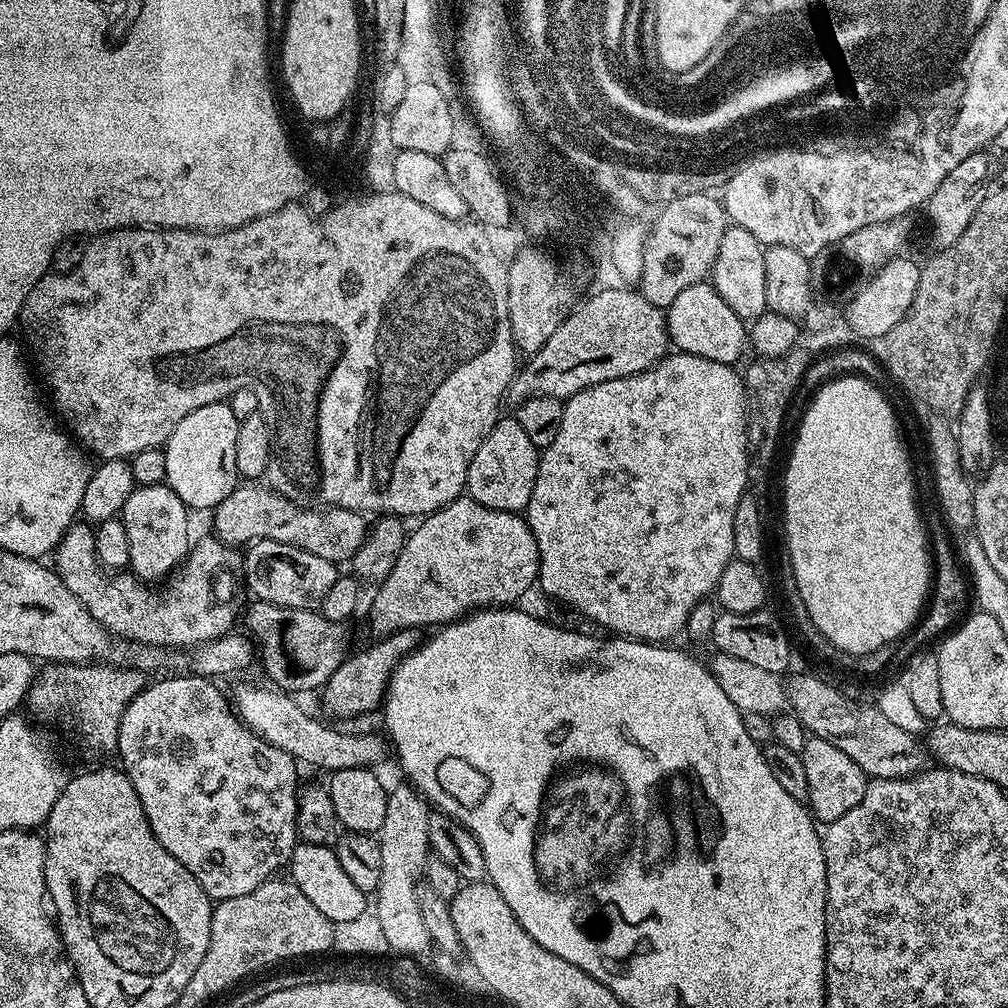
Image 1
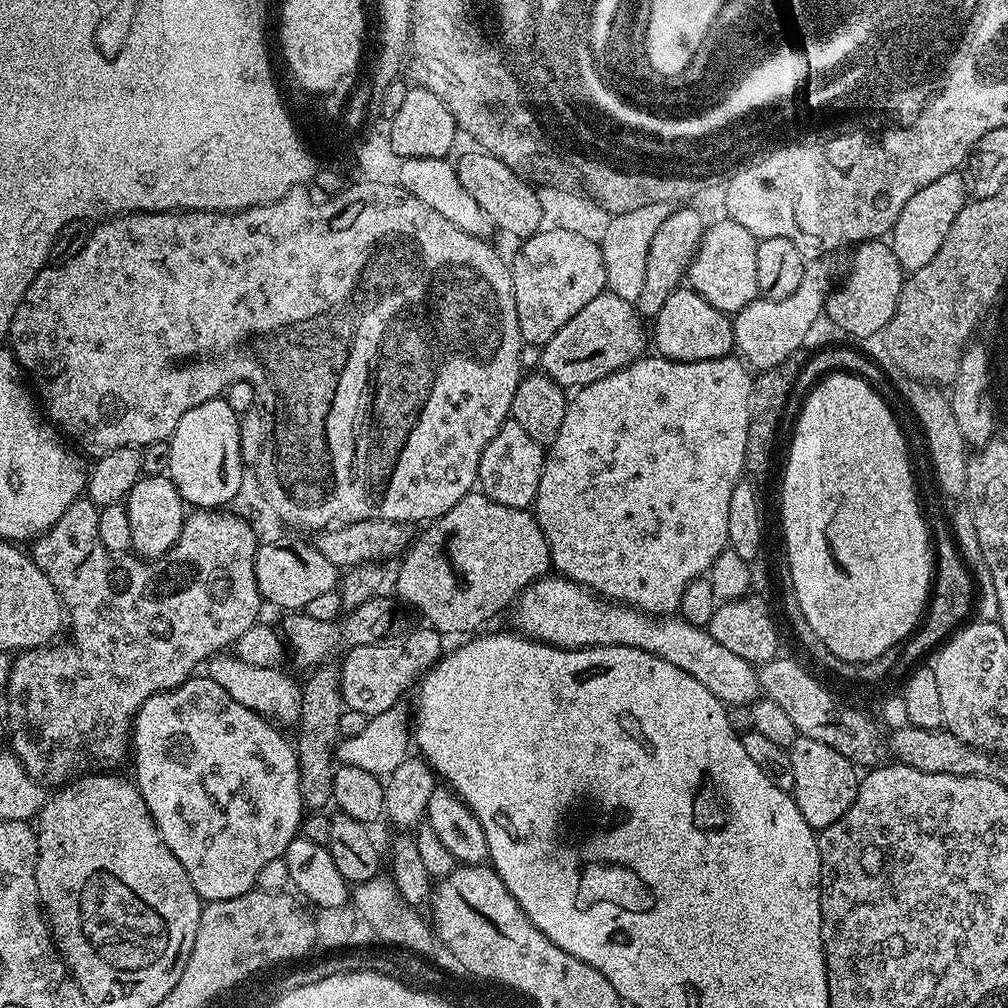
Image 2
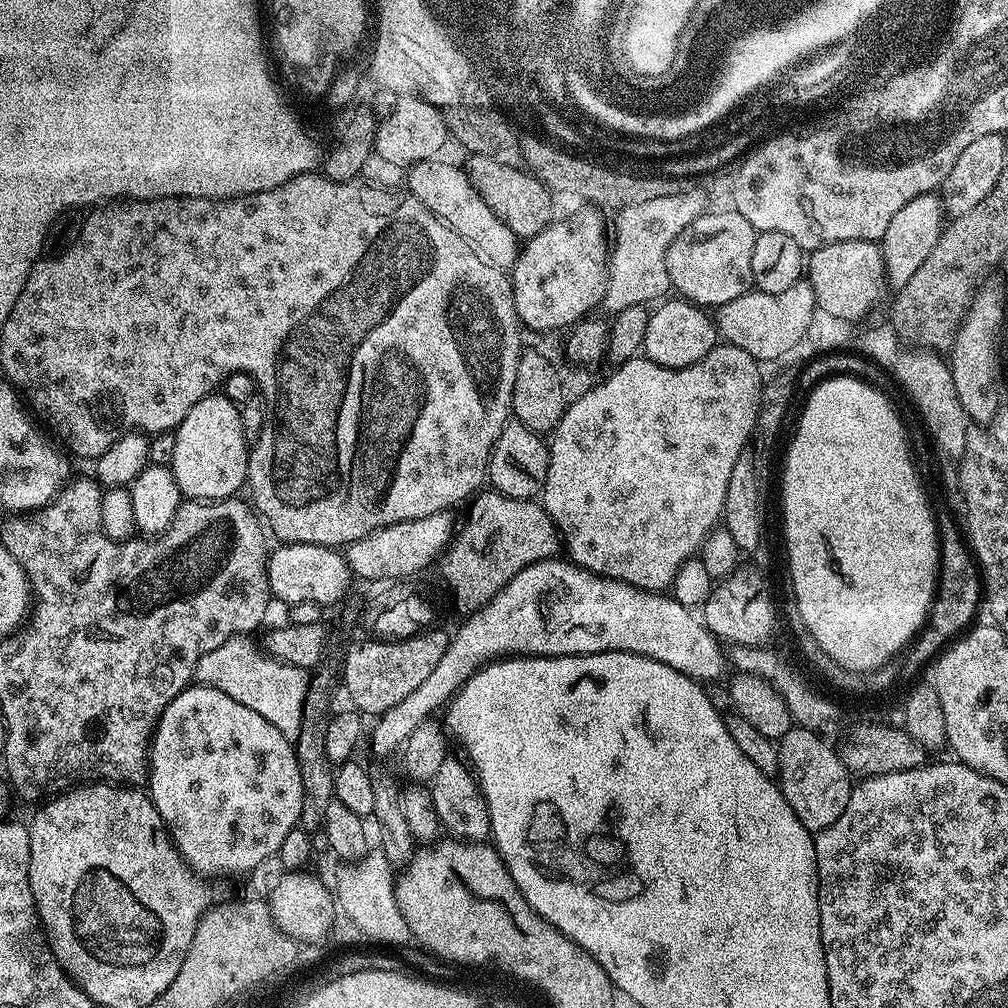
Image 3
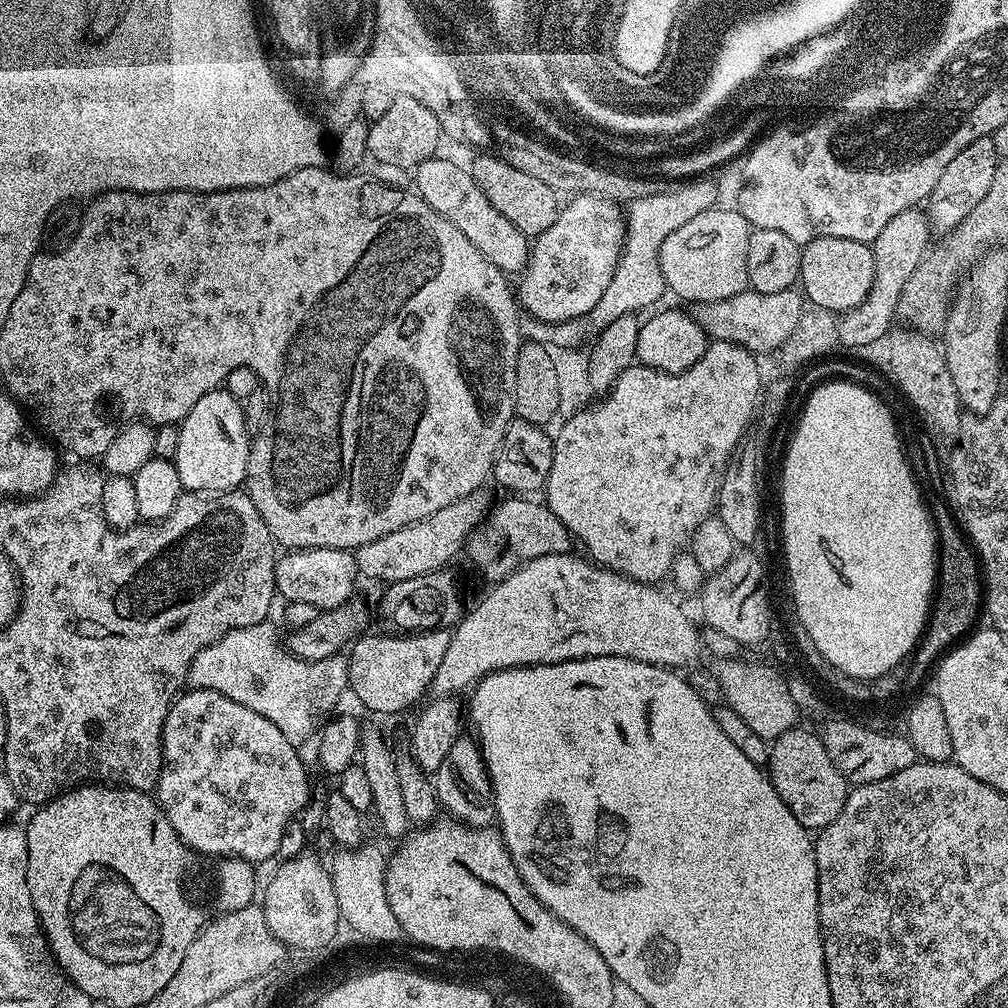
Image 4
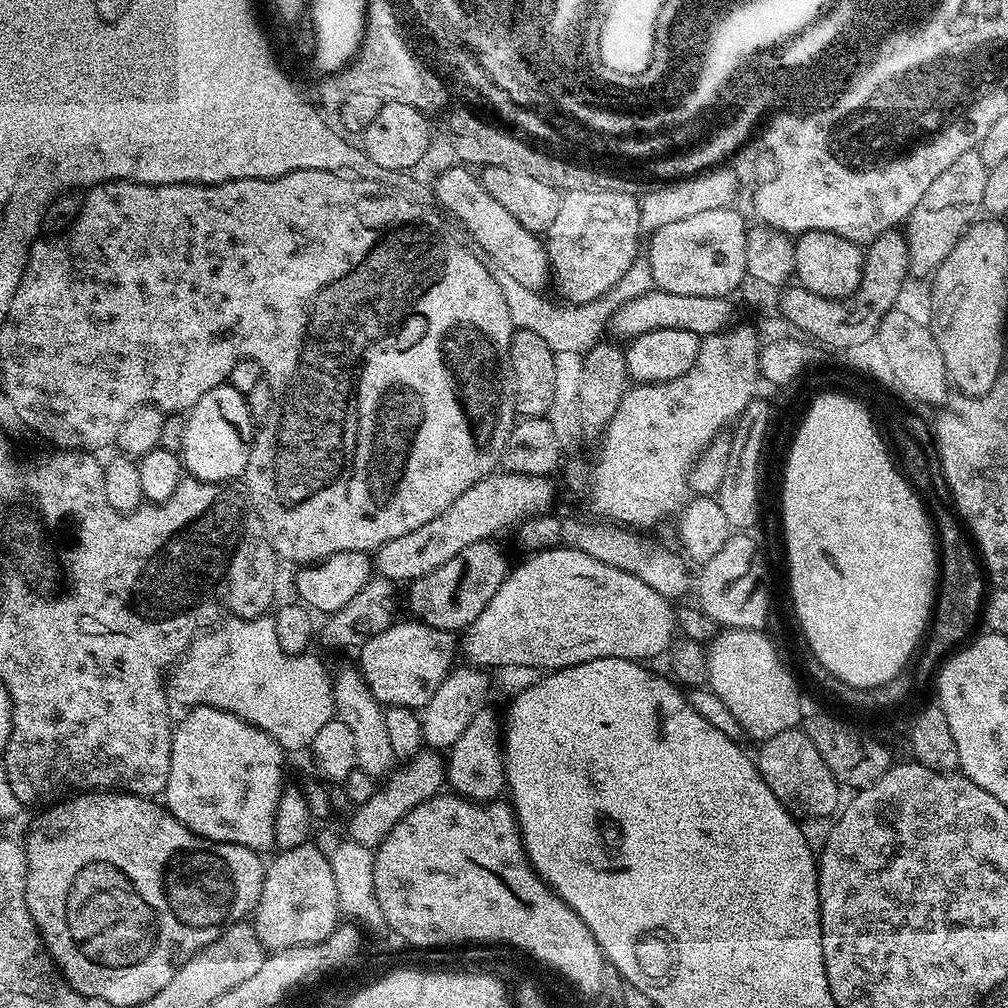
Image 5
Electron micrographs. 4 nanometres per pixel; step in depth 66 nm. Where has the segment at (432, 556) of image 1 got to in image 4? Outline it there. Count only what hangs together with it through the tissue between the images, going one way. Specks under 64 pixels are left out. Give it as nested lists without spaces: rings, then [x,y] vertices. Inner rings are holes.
[[[524,496],[508,499],[498,505],[495,503],[480,527],[466,541],[466,556],[468,552],[471,562],[492,584],[504,580],[526,561],[545,557],[546,554],[569,553],[574,546],[572,535],[562,522],[558,522],[554,508]]]

